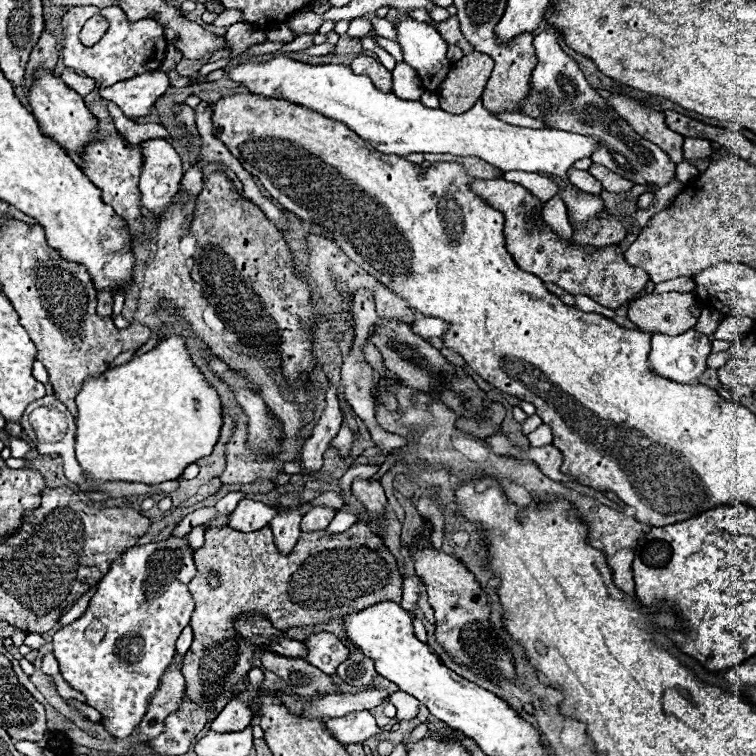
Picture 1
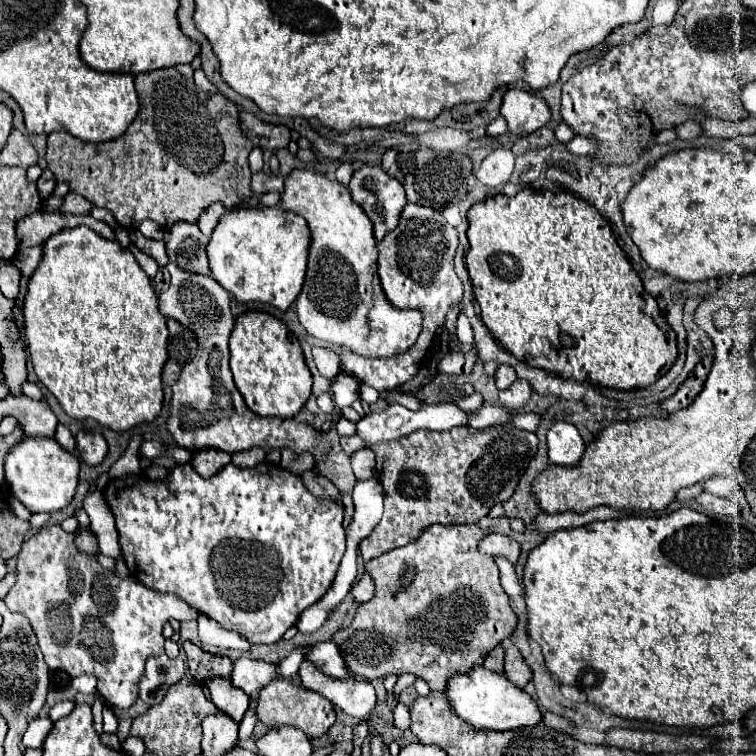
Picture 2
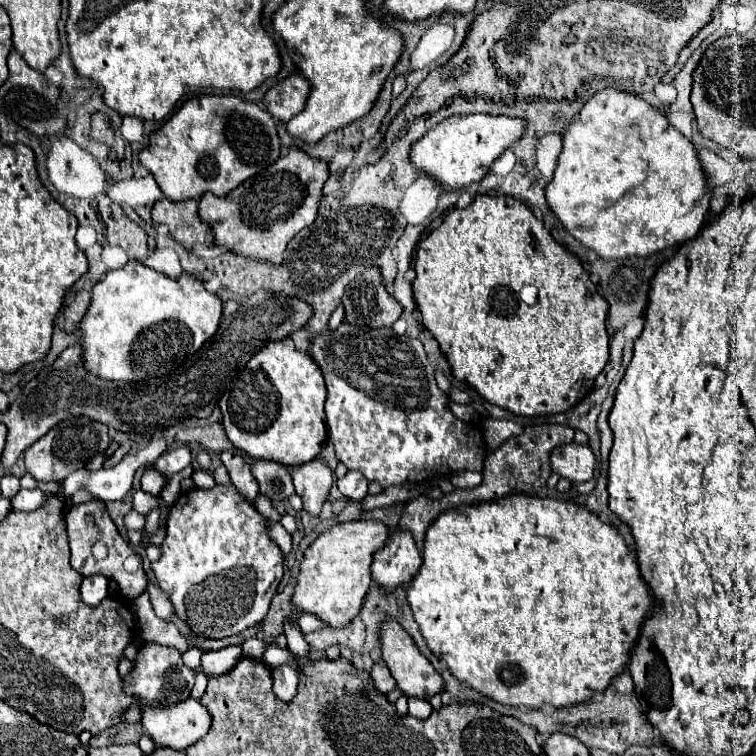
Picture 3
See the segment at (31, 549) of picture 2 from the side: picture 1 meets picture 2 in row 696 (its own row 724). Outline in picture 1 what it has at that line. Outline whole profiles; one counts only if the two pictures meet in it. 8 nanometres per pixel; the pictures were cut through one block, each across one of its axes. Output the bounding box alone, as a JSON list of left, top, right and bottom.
[54,536,196,738]

